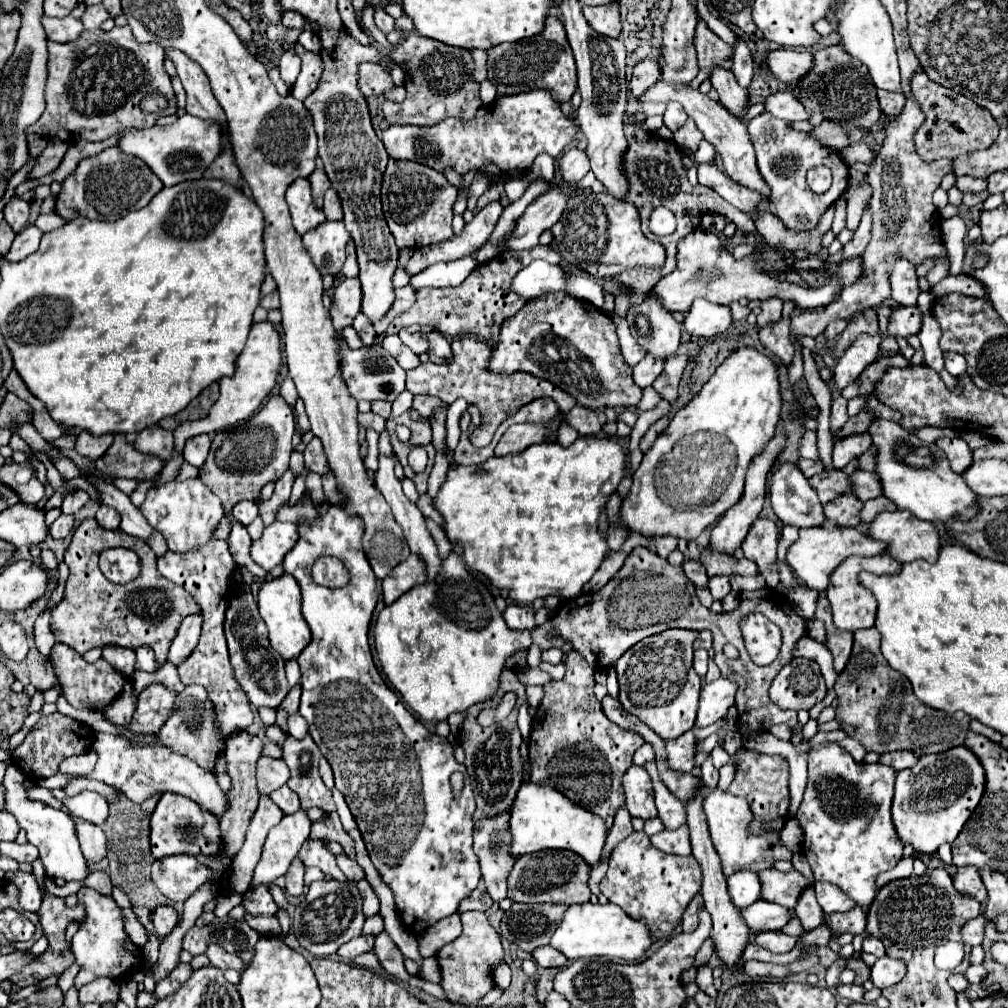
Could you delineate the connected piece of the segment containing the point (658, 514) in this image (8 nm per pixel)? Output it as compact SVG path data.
M754 347L736 349L708 379L700 393L680 409L670 421L668 429L644 453L640 467L634 471L630 495L622 501L622 521L646 537L672 535L678 539L696 539L710 523L718 521L730 507L734 507L744 491L744 477L750 461L762 453L762 447L772 439L780 421L782 395L778 379L778 363L756 351Z

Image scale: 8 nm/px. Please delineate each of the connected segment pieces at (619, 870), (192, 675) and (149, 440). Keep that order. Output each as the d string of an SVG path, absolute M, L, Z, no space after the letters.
M634 831L626 841L620 841L610 855L610 867L600 883L602 895L610 903L620 905L630 917L644 919L650 925L654 939L668 937L682 921L686 905L694 899L702 885L702 871L694 857L678 857L654 849L644 831Z
M216 539L210 541L210 545L202 545L202 549L190 549L190 553L166 551L162 557L158 557L158 571L166 579L182 585L202 607L204 625L202 625L200 643L194 649L194 653L178 667L178 673L184 685L202 685L208 691L210 703L214 705L214 717L218 721L222 743L226 743L226 737L232 737L234 733L248 729L254 721L254 713L250 709L248 697L238 685L234 677L234 669L228 661L228 647L224 639L224 615L230 605L230 597L234 597L236 593L236 587L228 585L234 569L236 565L230 557L230 549L226 541L216 541Z
M154 425L154 427L148 427L148 429L138 433L134 447L142 453L156 455L156 457L168 461L172 451L174 451L174 437L170 431L162 429L160 425Z

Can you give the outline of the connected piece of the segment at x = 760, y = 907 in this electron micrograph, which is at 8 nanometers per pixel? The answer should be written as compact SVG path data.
M756 901L754 905L742 909L742 917L746 919L746 925L758 933L764 929L782 929L794 913L790 909L782 909L782 905L774 905L770 901Z

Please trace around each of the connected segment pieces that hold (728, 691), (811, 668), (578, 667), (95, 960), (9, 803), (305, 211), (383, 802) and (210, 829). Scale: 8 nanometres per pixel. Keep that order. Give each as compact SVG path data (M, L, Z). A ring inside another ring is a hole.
M720 677L704 685L700 693L700 709L696 717L696 727L708 727L716 723L718 719L724 719L730 705L734 705L736 691L738 691L738 683L728 677Z
M814 659L790 661L772 681L770 699L780 709L806 709L810 711L816 703L826 697L824 677Z
M570 651L566 655L564 665L566 665L566 675L560 681L550 681L544 685L544 699L532 723L532 735L528 743L530 761L532 761L532 781L558 789L576 805L600 815L610 827L616 809L624 805L622 773L626 773L626 769L632 765L632 755L638 747L644 745L644 739L634 731L618 729L618 725L614 725L610 719L604 717L602 705L594 697L594 685L596 685L594 669L586 665L586 659L580 653Z
M82 887L78 891L78 901L86 907L86 921L80 925L78 933L72 937L72 953L76 955L76 961L84 967L76 975L74 987L80 989L82 985L94 981L94 977L112 977L112 979L124 979L130 977L140 967L140 949L130 941L128 933L122 925L120 907L112 897L104 897L94 889Z
M10 763L8 769L6 769L4 811L12 813L16 817L18 825L26 831L28 841L38 847L40 859L42 859L44 869L46 869L46 875L64 877L66 881L86 879L88 877L88 865L86 865L86 859L84 859L84 855L80 851L80 843L76 839L72 817L62 809L52 809L52 807L48 807L48 805L44 805L40 801L28 799L24 781L26 781L26 775L22 773L22 769L18 769L14 763Z
M296 179L290 185L290 189L286 191L286 201L288 201L290 213L292 213L294 229L300 235L304 235L306 231L310 231L326 221L326 215L322 213L322 209L316 207L316 203L312 199L312 189L310 189L308 179Z
M332 505L326 515L318 517L316 523L298 525L298 545L286 555L284 571L294 575L302 589L302 615L310 625L312 641L298 655L302 671L302 699L300 715L310 725L310 737L328 759L336 787L342 791L366 843L372 865L380 873L382 881L392 889L396 899L396 911L408 933L414 937L428 931L436 921L458 911L458 905L470 897L480 881L478 857L472 851L472 813L474 795L470 779L464 775L464 787L460 797L452 797L450 775L454 771L466 773L466 767L454 759L454 749L446 737L432 735L414 715L406 709L402 699L384 683L380 677L370 645L368 627L372 611L378 603L378 585L370 563L362 551L364 525L360 517L350 517L342 507ZM318 557L338 557L350 571L350 583L342 589L328 589L314 583L310 571Z
M164 793L160 797L156 811L152 815L152 855L154 859L162 859L168 855L204 855L204 857L218 857L222 853L222 833L220 833L220 819L214 817L208 809L202 809L198 803L174 795Z

